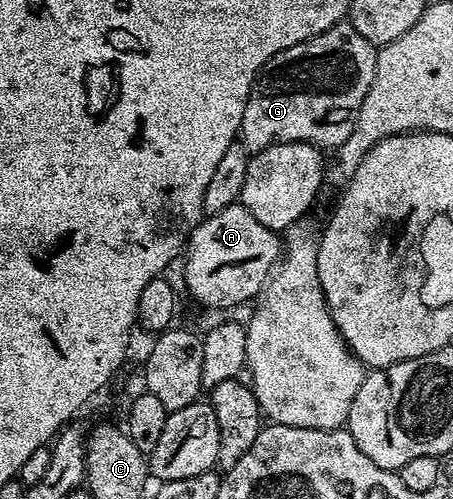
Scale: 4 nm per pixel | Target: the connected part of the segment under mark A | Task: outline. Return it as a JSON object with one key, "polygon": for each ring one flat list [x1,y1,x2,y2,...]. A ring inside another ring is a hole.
{"polygon":[[240,202,227,209,206,214,189,235,183,252,185,287,205,307,237,307,261,294,283,250,280,234,259,225]]}

